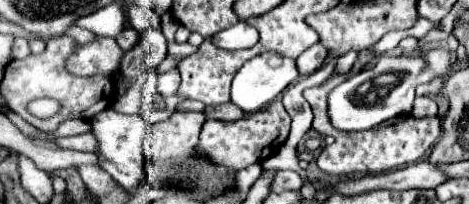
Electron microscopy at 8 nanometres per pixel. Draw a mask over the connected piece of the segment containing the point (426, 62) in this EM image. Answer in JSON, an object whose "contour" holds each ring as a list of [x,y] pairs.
{"contour":[[[447,47],[423,51],[419,57],[407,57],[403,53],[381,55],[373,67],[343,81],[327,95],[329,123],[339,131],[367,131],[387,119],[407,115],[413,107],[417,85],[429,83],[435,77],[445,77],[451,71],[451,65],[453,57]]]}

